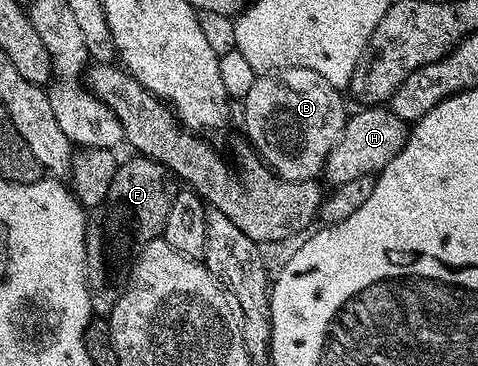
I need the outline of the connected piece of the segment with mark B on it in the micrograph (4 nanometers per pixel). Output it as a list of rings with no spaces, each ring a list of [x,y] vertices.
[[[290,67],[265,72],[257,76],[250,91],[242,98],[245,138],[264,163],[284,180],[315,180],[323,172],[325,159],[347,123],[348,109],[345,109],[341,95],[341,90],[330,85],[316,70]]]

